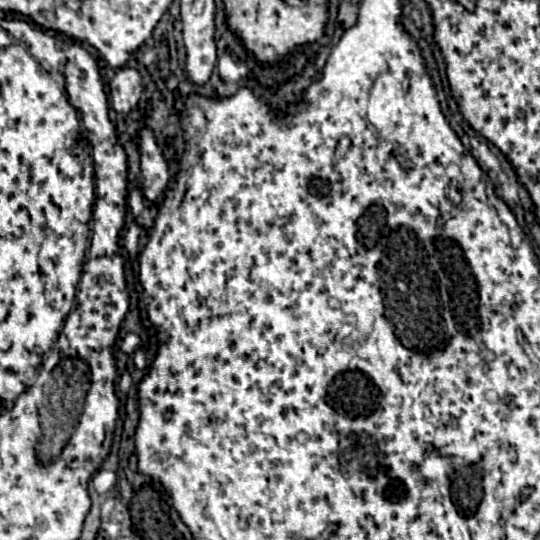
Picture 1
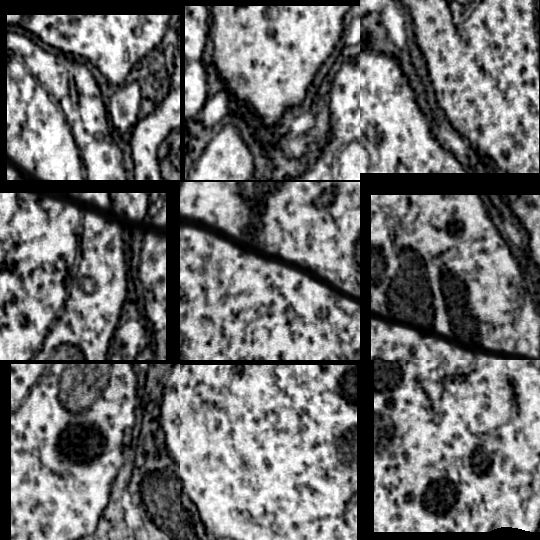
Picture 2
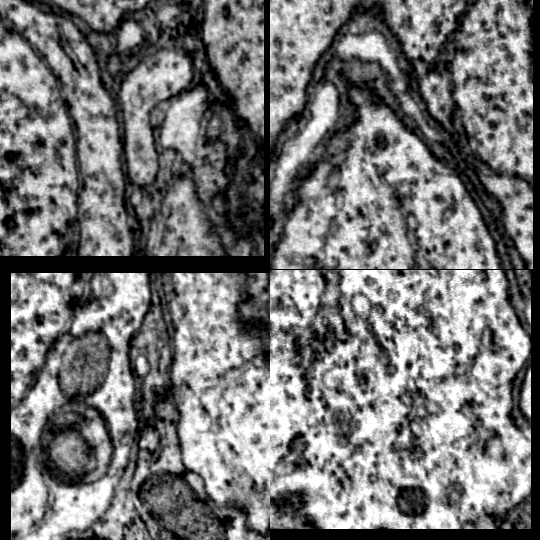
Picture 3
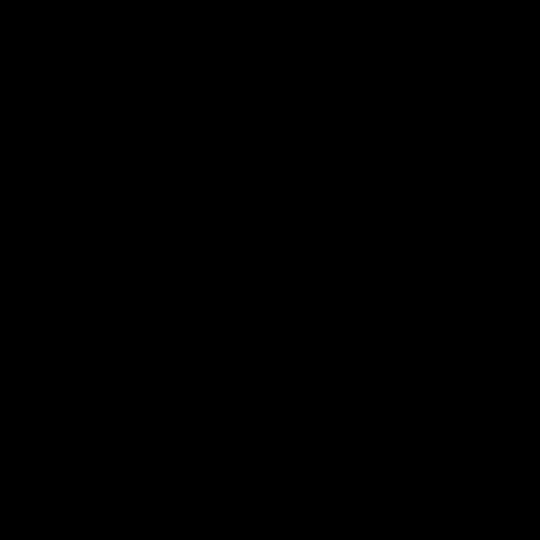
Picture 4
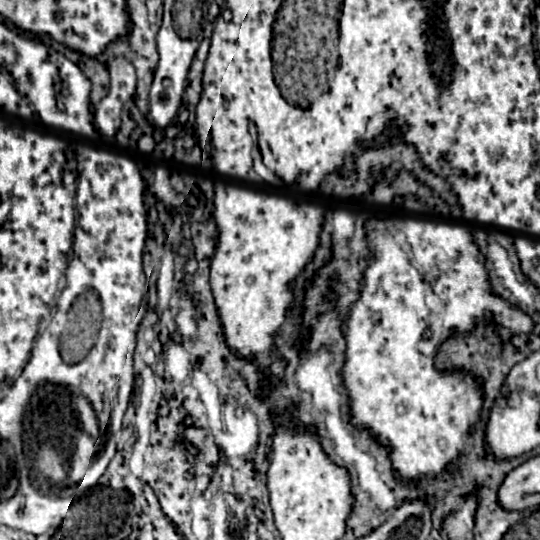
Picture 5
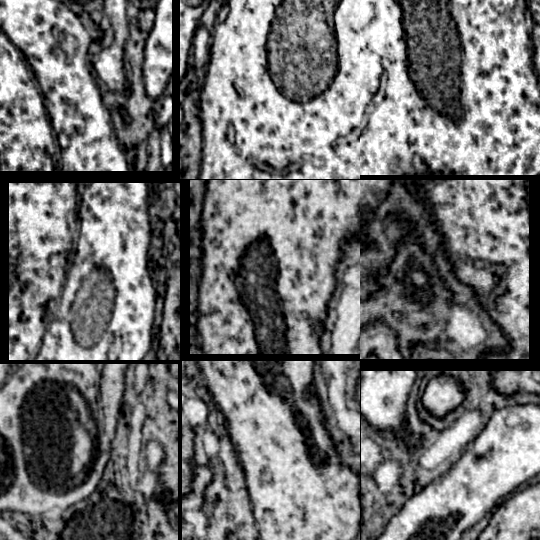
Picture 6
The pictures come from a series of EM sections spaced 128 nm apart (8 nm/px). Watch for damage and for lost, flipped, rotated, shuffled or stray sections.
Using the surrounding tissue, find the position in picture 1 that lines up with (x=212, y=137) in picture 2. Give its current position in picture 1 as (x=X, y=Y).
(x=214, y=118)

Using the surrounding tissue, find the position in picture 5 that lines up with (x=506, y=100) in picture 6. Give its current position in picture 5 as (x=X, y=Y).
(x=508, y=103)

